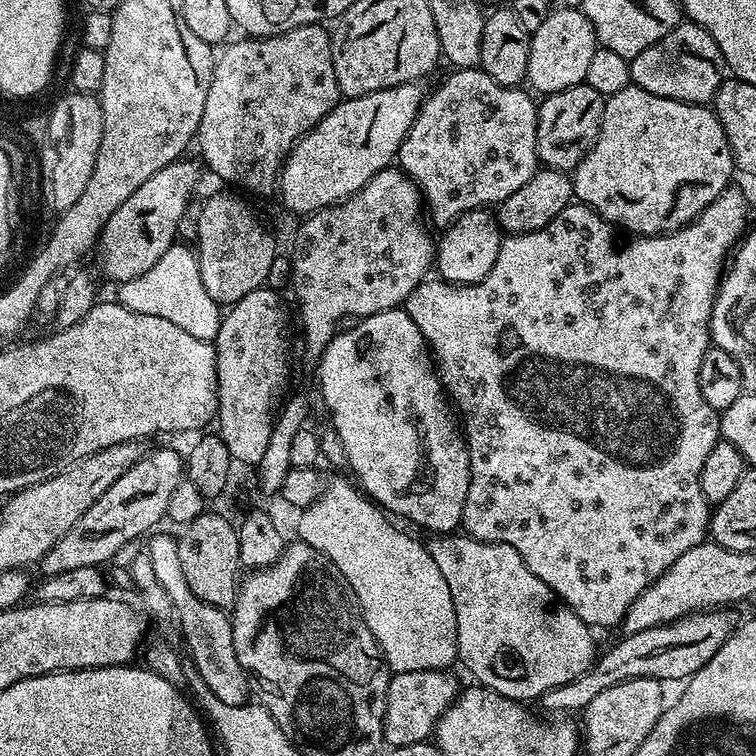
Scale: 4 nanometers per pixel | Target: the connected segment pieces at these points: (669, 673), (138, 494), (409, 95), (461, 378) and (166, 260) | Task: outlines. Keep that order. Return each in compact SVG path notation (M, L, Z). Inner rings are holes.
M731 611L691 612L688 616L681 616L673 624L621 635L621 640L613 648L608 648L605 652L603 649L592 661L592 665L578 678L574 678L574 682L566 682L566 686L556 687L544 693L540 704L552 711L549 712L552 714L576 714L587 708L590 702L594 702L594 698L598 698L602 690L610 690L610 686L627 680L650 678L661 682L687 681L699 668L706 666L710 658L714 658L716 651L732 635L734 623L732 624L732 616L728 612Z
M172 448L149 451L137 464L130 466L130 470L126 470L126 474L122 474L122 478L118 478L118 482L114 482L114 486L110 486L110 490L106 490L106 494L102 494L102 498L98 498L98 502L94 502L94 506L90 506L90 510L86 510L82 518L78 518L78 522L74 522L70 531L62 534L58 542L54 542L50 551L41 558L39 571L42 570L44 576L53 576L62 574L62 570L78 570L78 566L104 566L107 560L114 559L131 540L136 540L139 536L147 537L156 528L155 524L167 517L170 494L174 494L174 486L178 486L185 472L186 464L181 453L179 456Z
M413 82L374 94L341 99L318 126L292 145L278 177L281 202L304 218L362 190L374 174L397 159L402 142L426 99L424 86Z
M729 186L723 194L714 198L714 202L710 202L710 206L706 206L706 210L702 210L690 223L682 225L675 232L666 232L658 236L633 235L631 238L624 238L628 240L616 240L615 234L617 235L617 233L614 231L613 225L603 220L594 209L587 208L585 204L573 202L560 211L558 218L554 218L546 226L542 226L542 230L505 235L500 241L498 258L494 258L494 266L490 270L490 274L486 274L486 278L482 278L482 282L477 284L450 284L448 281L439 278L428 278L408 295L408 299L402 305L404 311L410 314L410 318L418 326L418 330L422 330L424 341L428 343L434 357L441 385L446 389L447 395L462 421L462 435L467 443L468 457L470 458L470 490L466 494L466 506L464 507L464 519L462 521L463 531L473 540L483 540L486 544L514 546L514 550L518 550L522 562L526 562L526 566L530 566L532 573L538 578L542 578L542 582L546 582L546 586L550 586L550 590L555 594L557 601L563 604L565 608L569 608L574 614L578 614L581 622L593 629L612 628L615 624L616 627L623 625L624 616L630 610L633 602L671 564L678 562L678 558L682 558L682 554L686 554L686 550L705 543L706 537L709 535L710 505L708 499L702 494L700 475L702 474L702 462L706 462L710 450L714 450L716 441L721 439L720 416L712 409L710 402L706 402L706 398L702 398L702 390L698 386L698 370L702 366L702 358L710 347L708 323L712 317L712 303L716 297L716 292L720 289L726 261L729 259L730 250L735 249L738 241L745 235L749 224L748 200L736 189L736 186Z
M173 242L146 270L146 274L138 274L138 278L130 278L119 285L119 303L134 310L138 314L154 314L154 318L166 318L166 322L174 322L174 326L186 330L186 334L194 334L194 338L215 341L222 319L221 305L217 304L206 292L199 273L197 253L181 242Z

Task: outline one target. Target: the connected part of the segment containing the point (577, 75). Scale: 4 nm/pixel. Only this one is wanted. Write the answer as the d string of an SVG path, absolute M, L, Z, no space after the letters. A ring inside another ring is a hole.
M553 7L546 22L530 33L530 62L527 83L533 84L540 94L561 92L575 84L583 84L590 58L598 47L592 24L579 8Z

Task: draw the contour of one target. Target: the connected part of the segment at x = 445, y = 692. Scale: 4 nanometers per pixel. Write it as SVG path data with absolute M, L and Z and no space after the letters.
M410 670L389 679L383 726L383 743L389 749L425 743L435 733L441 714L458 695L452 674L448 670Z

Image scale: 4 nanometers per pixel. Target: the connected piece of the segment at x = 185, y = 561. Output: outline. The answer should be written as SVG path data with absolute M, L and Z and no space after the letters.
M205 512L188 524L183 529L184 534L179 535L178 554L180 554L180 563L186 577L186 582L190 586L193 594L202 601L213 604L217 607L228 608L231 607L235 601L236 587L238 584L238 576L236 574L240 571L240 551L238 550L237 529L234 524L230 524L222 515L211 514Z

